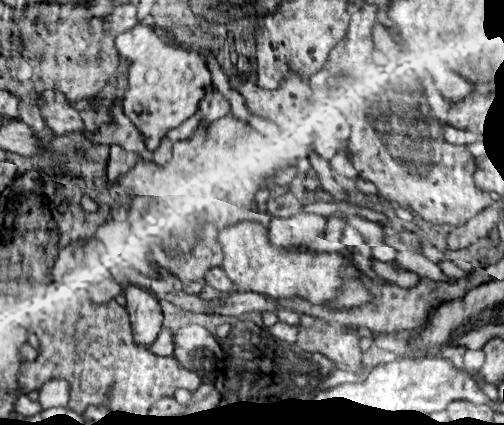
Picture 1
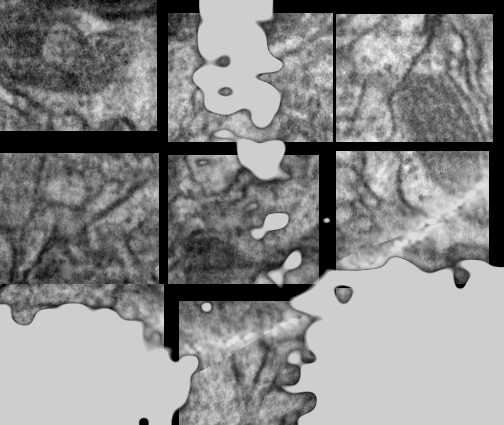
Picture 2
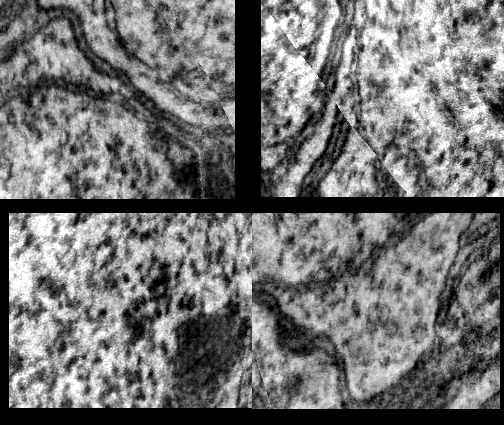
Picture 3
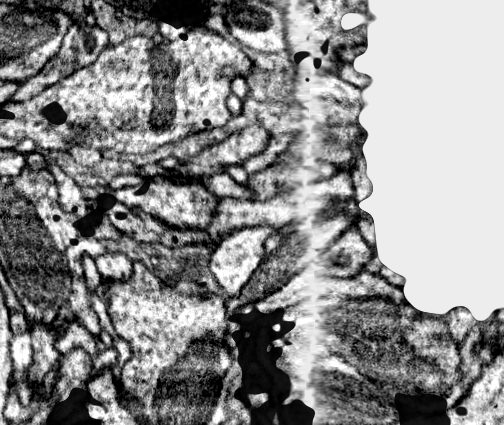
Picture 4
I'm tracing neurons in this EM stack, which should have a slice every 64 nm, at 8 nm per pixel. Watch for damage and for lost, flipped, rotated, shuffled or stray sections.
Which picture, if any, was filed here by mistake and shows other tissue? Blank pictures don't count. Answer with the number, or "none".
3

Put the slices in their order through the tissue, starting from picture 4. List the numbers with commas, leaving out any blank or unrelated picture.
4, 2, 1

